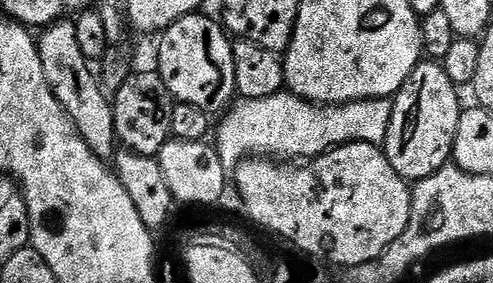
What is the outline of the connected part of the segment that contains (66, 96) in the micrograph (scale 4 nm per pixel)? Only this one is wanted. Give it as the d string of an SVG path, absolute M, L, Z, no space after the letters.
M65 18L47 25L39 33L36 45L42 58L42 74L46 74L46 82L50 82L54 98L58 98L70 122L74 122L86 146L90 146L90 150L94 150L94 154L100 160L111 161L118 151L112 101L109 93L106 94L100 89L100 84L92 73L93 65L84 57L82 49L78 46L78 30L75 23Z

